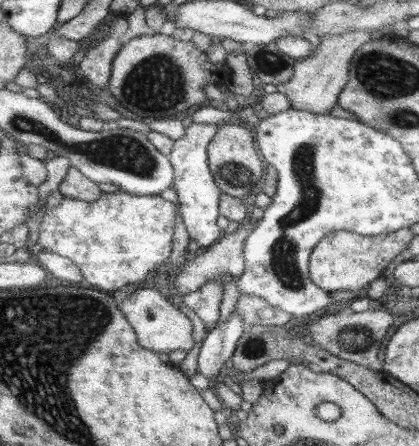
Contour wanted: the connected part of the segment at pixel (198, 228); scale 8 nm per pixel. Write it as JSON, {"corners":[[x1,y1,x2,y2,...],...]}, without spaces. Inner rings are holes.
{"corners":[[192,122,184,130,184,137,173,142,170,155,167,157,172,165,172,187,177,194,181,219,185,224,188,237,195,241,200,250,213,245,223,235,222,229,215,224,221,193,210,174,206,154,207,144,213,139,219,125,199,125]]}

